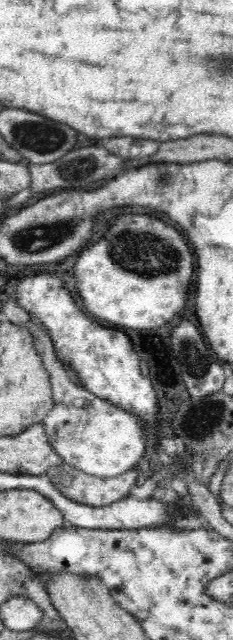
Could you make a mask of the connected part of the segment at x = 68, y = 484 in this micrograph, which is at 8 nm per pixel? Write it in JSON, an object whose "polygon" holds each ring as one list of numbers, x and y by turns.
{"polygon":[[64,463,51,467,47,474,65,497,93,507,108,506,127,498,138,477,136,468,129,468,129,471,112,478,100,478]]}

